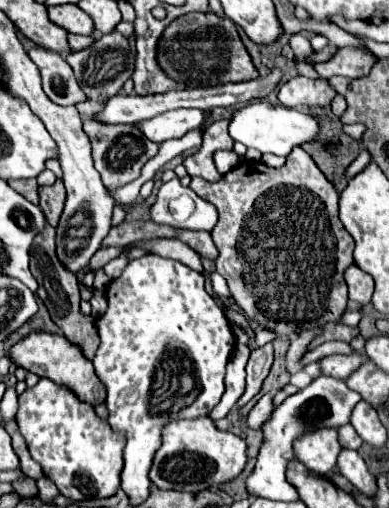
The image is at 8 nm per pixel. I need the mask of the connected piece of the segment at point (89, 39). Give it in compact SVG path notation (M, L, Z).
M91 33L91 35L69 35L71 51L81 51L85 47L91 47L93 41L95 41L95 33Z

